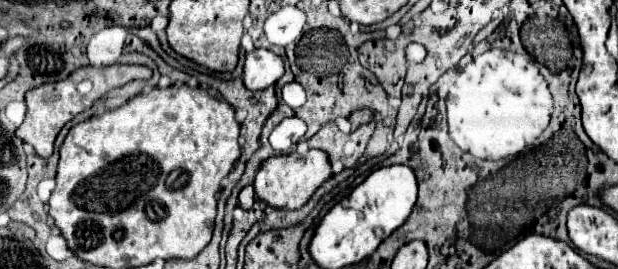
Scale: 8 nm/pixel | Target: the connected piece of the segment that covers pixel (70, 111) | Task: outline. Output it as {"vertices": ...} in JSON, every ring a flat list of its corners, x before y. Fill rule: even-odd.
{"vertices":[[112,64,112,66,104,66,104,68,94,68,94,66,78,68,66,80,42,84,42,86,26,92,28,112,26,112,22,126,16,130,16,134,24,142,32,144,38,156,48,158,54,152,54,140,66,122,70,122,76,114,88,110,106,92,110,92,118,86,124,86,130,80,136,80,136,78,148,80,150,76,152,76,152,70,148,66,140,66,140,64]]}

